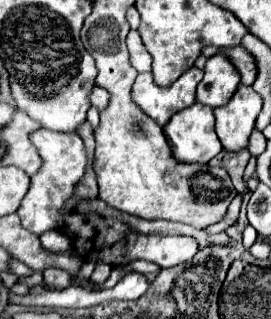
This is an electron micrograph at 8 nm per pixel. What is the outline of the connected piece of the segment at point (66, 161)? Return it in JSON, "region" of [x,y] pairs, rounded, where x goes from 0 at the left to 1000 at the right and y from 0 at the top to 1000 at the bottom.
{"region":[[[148,401],[118,420],[118,445],[133,451],[162,514],[148,539],[118,552],[118,577],[103,614],[81,627],[59,671],[96,721],[133,740],[162,727],[214,721],[266,752],[266,777],[280,803],[332,821],[391,821],[406,834],[465,834],[487,815],[546,815],[583,828],[590,840],[635,840],[649,828],[708,815],[731,790],[731,759],[701,740],[590,740],[590,734],[524,734],[465,708],[443,683],[325,683],[325,665],[288,658],[288,633],[244,658],[244,633],[273,614],[273,589],[310,558],[325,495],[303,433],[280,414],[199,414]]]}

